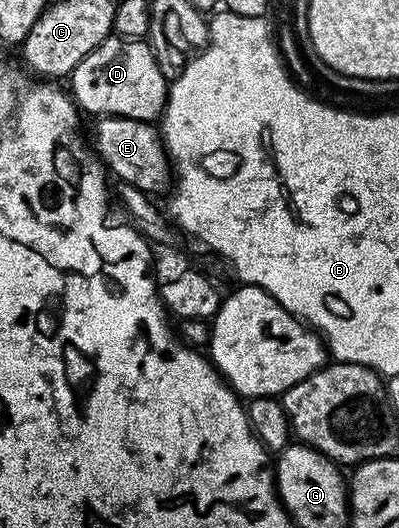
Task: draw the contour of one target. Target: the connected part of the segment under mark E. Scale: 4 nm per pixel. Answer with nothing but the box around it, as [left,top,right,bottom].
[94,115,174,192]

